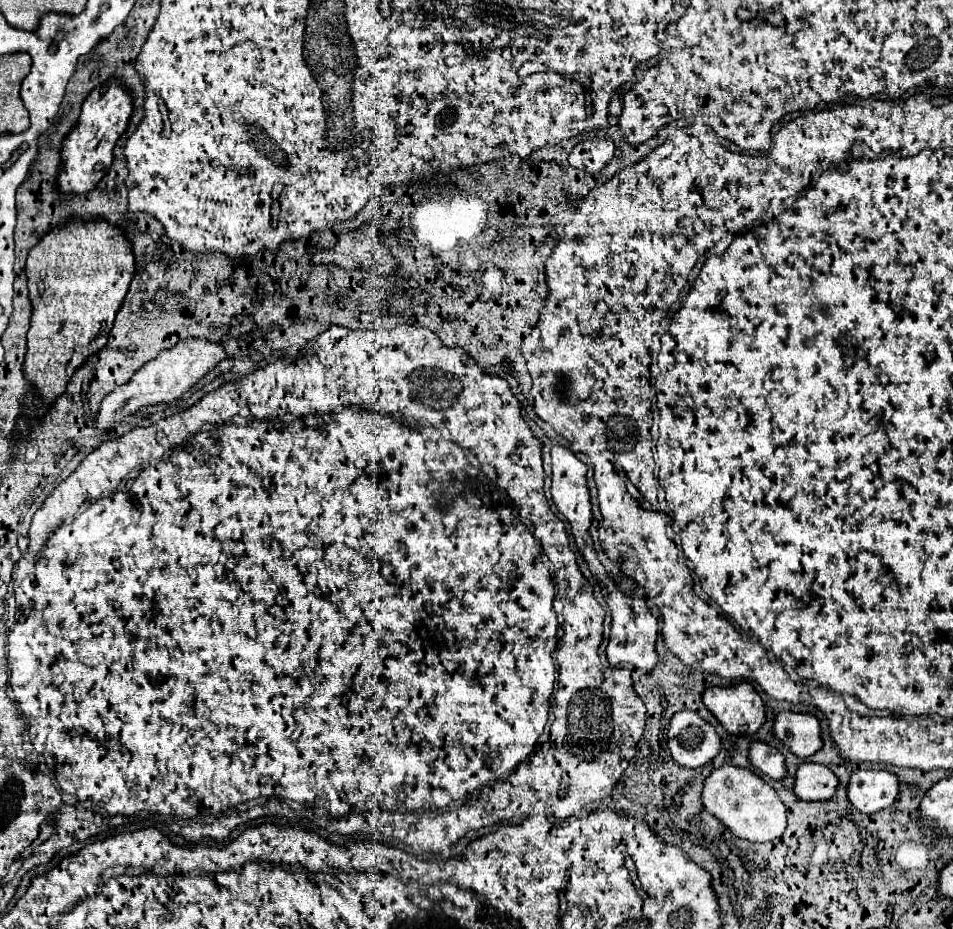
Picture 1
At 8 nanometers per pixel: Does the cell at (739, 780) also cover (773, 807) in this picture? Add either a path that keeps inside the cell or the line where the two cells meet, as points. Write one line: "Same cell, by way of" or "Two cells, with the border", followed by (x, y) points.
Same cell, by way of (751, 803)

